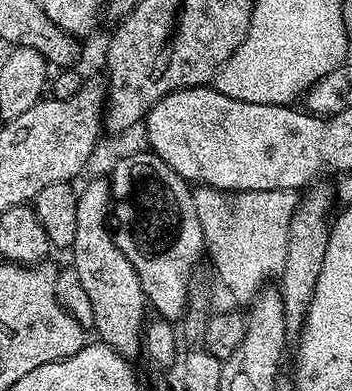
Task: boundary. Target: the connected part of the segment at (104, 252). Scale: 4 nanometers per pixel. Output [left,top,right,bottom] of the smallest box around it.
[72,177,148,360]

